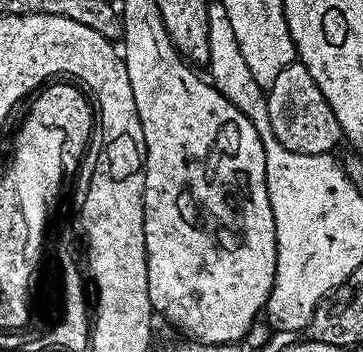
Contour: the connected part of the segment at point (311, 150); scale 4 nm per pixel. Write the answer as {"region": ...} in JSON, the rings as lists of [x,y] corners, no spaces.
{"region":[[[295,59],[283,67],[283,72],[275,78],[275,83],[268,86],[267,100],[271,131],[275,131],[279,143],[291,151],[303,155],[319,155],[333,153],[336,145],[342,144],[339,119],[335,119],[335,111],[331,111],[327,99],[323,99],[323,91],[319,91],[315,79],[311,79],[311,71],[307,71],[303,62]]]}

